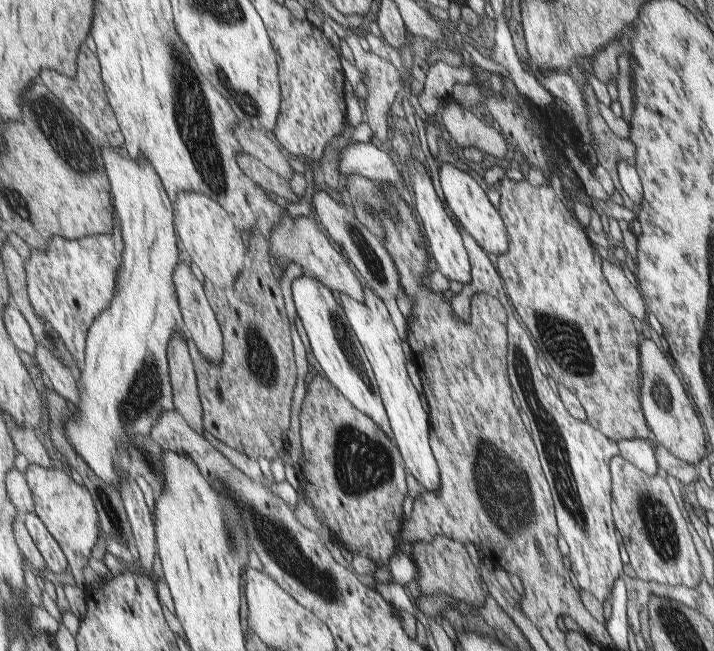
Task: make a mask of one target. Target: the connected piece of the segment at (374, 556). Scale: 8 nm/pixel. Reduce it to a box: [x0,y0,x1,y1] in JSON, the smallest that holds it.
[298,374,409,568]

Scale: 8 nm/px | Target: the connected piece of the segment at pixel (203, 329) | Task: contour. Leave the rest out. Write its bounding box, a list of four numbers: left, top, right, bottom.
[174,263,224,364]

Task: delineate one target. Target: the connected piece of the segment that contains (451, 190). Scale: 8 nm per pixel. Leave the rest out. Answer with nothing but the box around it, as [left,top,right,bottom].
[435,163,507,255]

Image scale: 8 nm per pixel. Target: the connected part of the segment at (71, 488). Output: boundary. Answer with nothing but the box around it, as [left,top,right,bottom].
[26,464,101,588]

